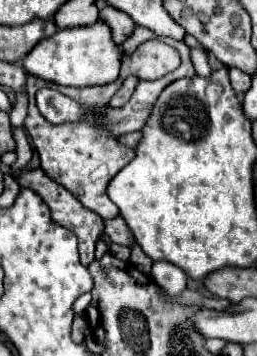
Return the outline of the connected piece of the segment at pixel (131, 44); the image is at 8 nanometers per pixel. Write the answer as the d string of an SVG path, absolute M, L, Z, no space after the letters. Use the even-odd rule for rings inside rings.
M137 26L137 30L133 30L133 34L123 42L123 52L131 54L139 44L143 44L147 40L153 40L153 38L157 38L157 34L153 34L153 30L149 32L143 26Z

